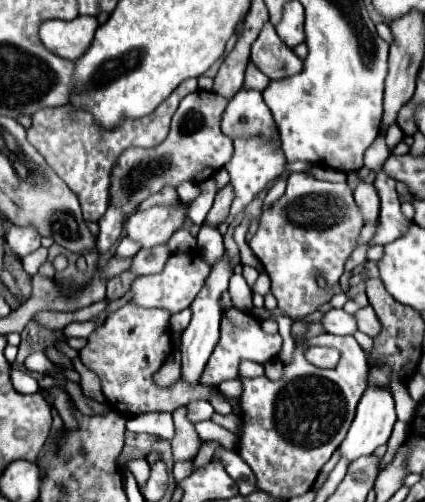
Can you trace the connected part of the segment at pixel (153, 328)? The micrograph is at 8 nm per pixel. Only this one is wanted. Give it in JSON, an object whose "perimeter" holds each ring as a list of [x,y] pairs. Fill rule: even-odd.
{"perimeter":[[[124,304],[120,310],[108,316],[108,320],[88,336],[88,344],[80,350],[80,360],[90,368],[102,386],[102,394],[110,402],[110,408],[120,414],[142,414],[142,412],[174,412],[178,406],[188,404],[194,398],[194,388],[178,380],[172,388],[160,390],[152,382],[152,374],[160,370],[168,354],[172,354],[170,336],[170,312],[164,308],[148,310],[134,304]]]}

